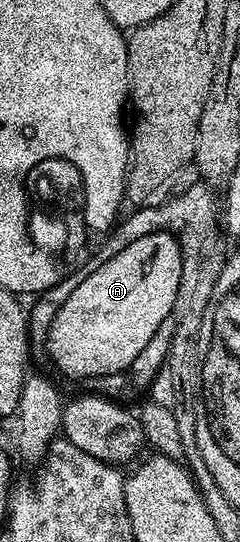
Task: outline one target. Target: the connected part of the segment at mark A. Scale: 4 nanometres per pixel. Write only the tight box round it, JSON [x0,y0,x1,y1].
[45,230,183,380]

